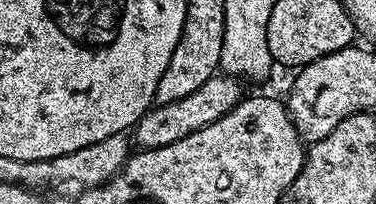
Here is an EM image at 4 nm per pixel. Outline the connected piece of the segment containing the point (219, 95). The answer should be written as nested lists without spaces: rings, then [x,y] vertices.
[[[221,72],[215,74],[213,78],[204,80],[204,84],[196,88],[196,92],[184,96],[184,100],[172,100],[172,104],[155,105],[147,110],[138,125],[133,127],[133,141],[141,149],[151,150],[164,148],[164,144],[176,144],[176,140],[184,140],[184,136],[192,136],[192,132],[200,132],[200,128],[220,120],[220,116],[236,108],[236,104],[244,97],[242,86],[243,83],[239,79],[229,74]]]

